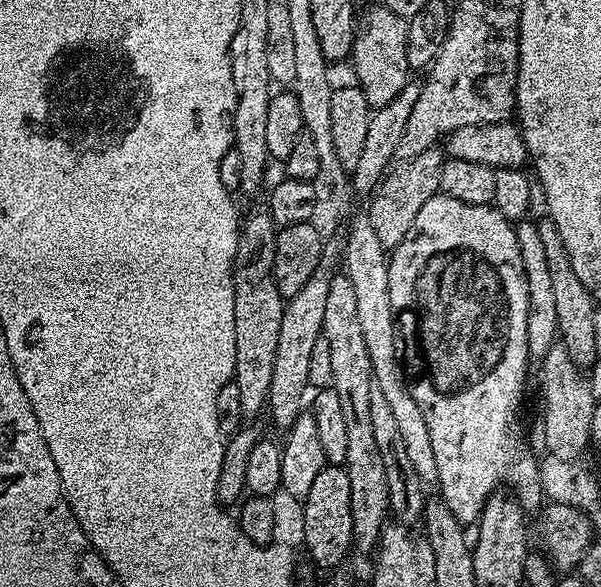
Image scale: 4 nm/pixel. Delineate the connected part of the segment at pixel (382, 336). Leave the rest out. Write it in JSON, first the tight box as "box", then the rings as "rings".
{"box":[343,219,439,484],"rings":[[[366,219],[355,221],[343,246],[343,266],[354,285],[355,300],[358,305],[359,324],[362,325],[363,340],[371,358],[373,383],[383,391],[383,397],[399,427],[407,457],[422,484],[436,483],[439,467],[435,464],[435,451],[431,448],[431,435],[427,432],[427,420],[415,404],[409,383],[405,381],[405,369],[399,357],[399,343],[396,339],[395,312],[391,308],[389,292],[390,274],[386,247],[379,243],[375,230]]]}

